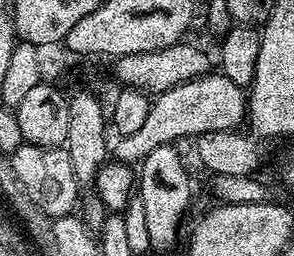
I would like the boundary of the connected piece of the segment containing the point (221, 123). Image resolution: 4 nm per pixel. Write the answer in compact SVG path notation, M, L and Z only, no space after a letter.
M221 71L205 73L203 77L196 78L195 81L185 81L168 91L157 94L150 102L150 110L144 118L144 123L134 134L127 137L119 136L118 142L113 142L112 157L119 163L140 163L152 151L161 145L178 143L181 137L191 137L197 139L205 137L210 132L229 133L237 130L238 125L246 117L246 93L247 90L241 85L232 83Z

